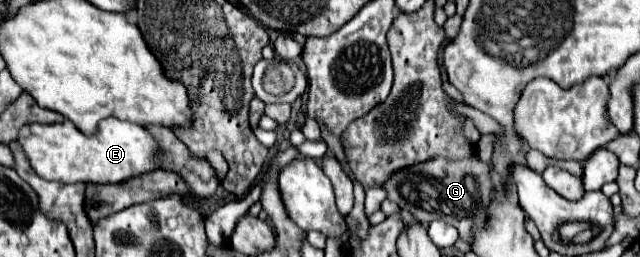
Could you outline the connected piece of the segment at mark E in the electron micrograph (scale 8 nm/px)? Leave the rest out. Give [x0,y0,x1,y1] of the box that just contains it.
[19,117,161,183]

